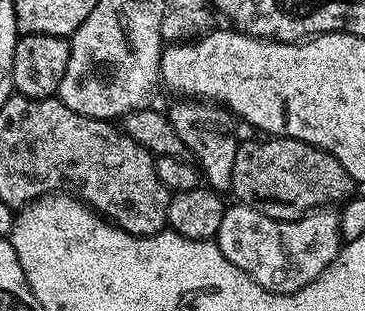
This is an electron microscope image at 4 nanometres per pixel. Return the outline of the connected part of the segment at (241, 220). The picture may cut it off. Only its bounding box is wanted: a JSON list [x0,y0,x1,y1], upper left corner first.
[214,202,342,292]

